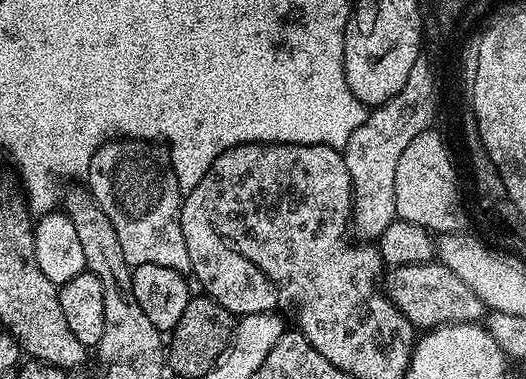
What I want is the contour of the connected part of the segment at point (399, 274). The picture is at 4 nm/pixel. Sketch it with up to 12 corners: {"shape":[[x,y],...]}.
{"shape":[[444,264],[385,272],[419,330],[482,321],[481,298]]}

